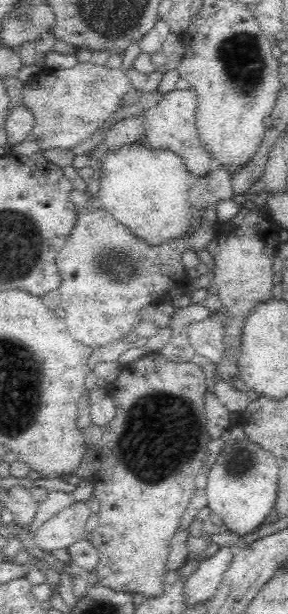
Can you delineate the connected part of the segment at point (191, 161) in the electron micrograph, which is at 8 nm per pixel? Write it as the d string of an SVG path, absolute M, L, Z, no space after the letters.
M192 88L173 89L162 93L161 99L142 113L146 141L155 149L170 149L181 156L192 178L205 175L214 166L205 146L200 142L196 128L196 109L198 97Z

